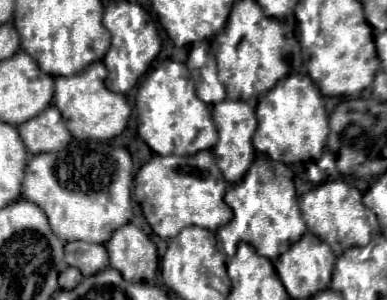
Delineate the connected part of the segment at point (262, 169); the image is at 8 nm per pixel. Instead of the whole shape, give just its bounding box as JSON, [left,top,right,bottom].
[216,156,307,260]

